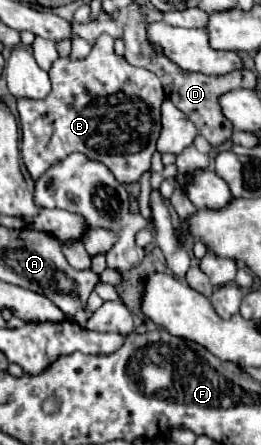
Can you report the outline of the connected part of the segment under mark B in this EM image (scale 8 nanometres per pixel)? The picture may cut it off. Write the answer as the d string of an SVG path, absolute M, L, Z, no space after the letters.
M101 34L87 58L57 58L49 70L53 84L51 94L45 100L17 100L23 130L21 156L35 182L39 180L39 174L47 172L51 166L55 166L55 162L67 158L67 154L73 152L81 152L91 160L103 162L119 182L137 182L145 172L151 170L151 158L155 154L155 144L159 138L159 118L161 104L165 102L165 92L153 72L131 66L123 56L117 56L113 42L115 38L111 38L109 34Z

